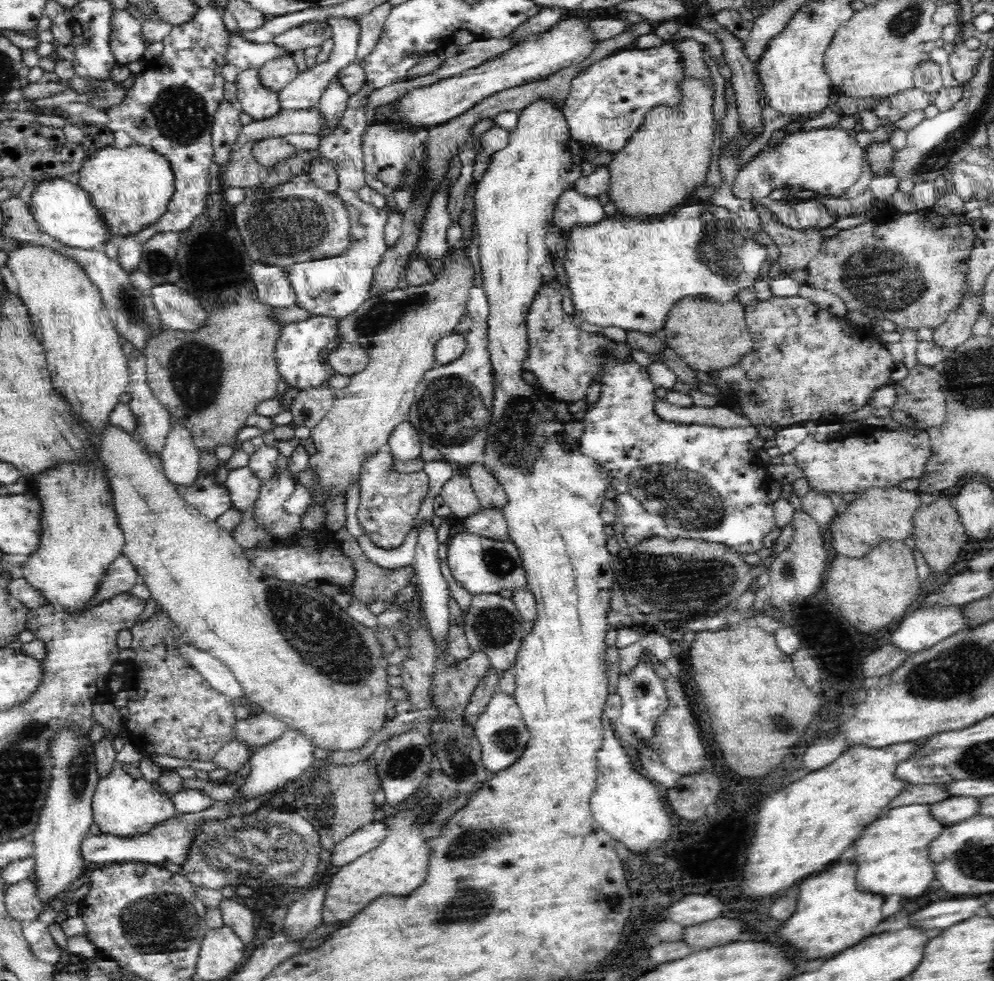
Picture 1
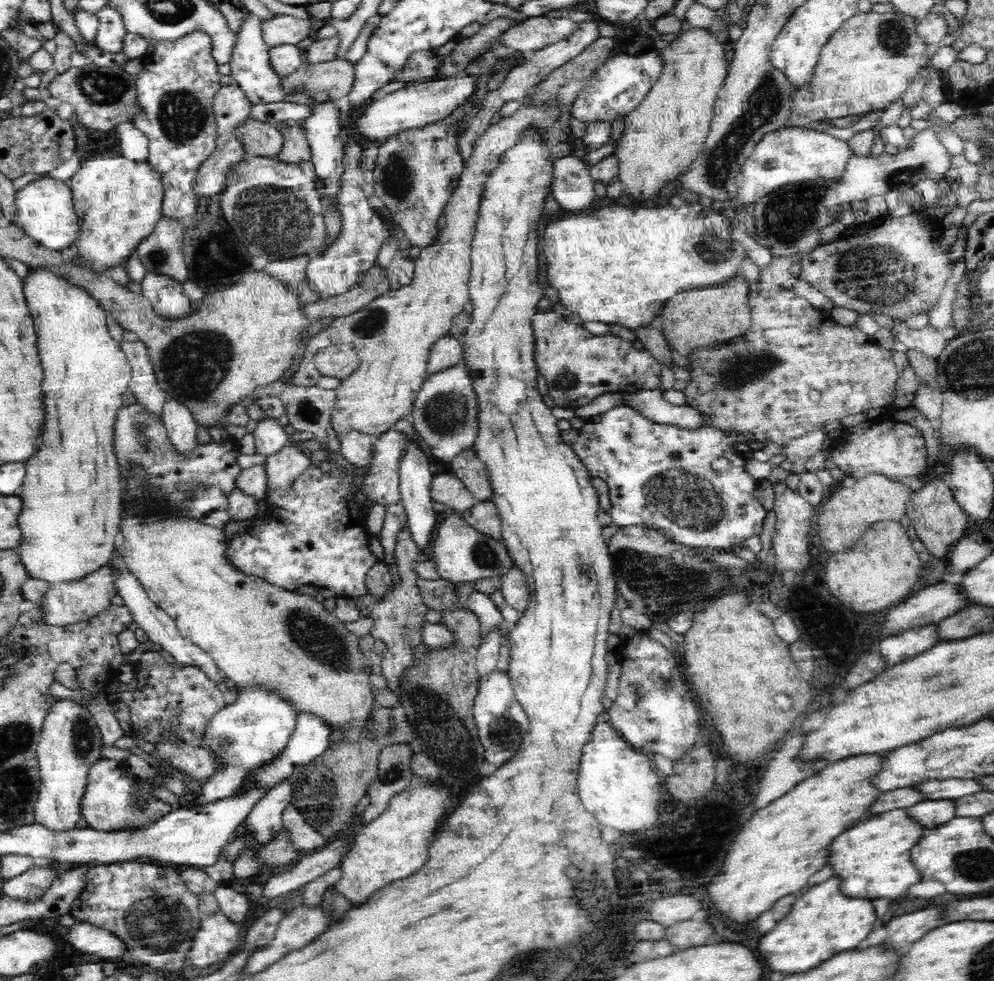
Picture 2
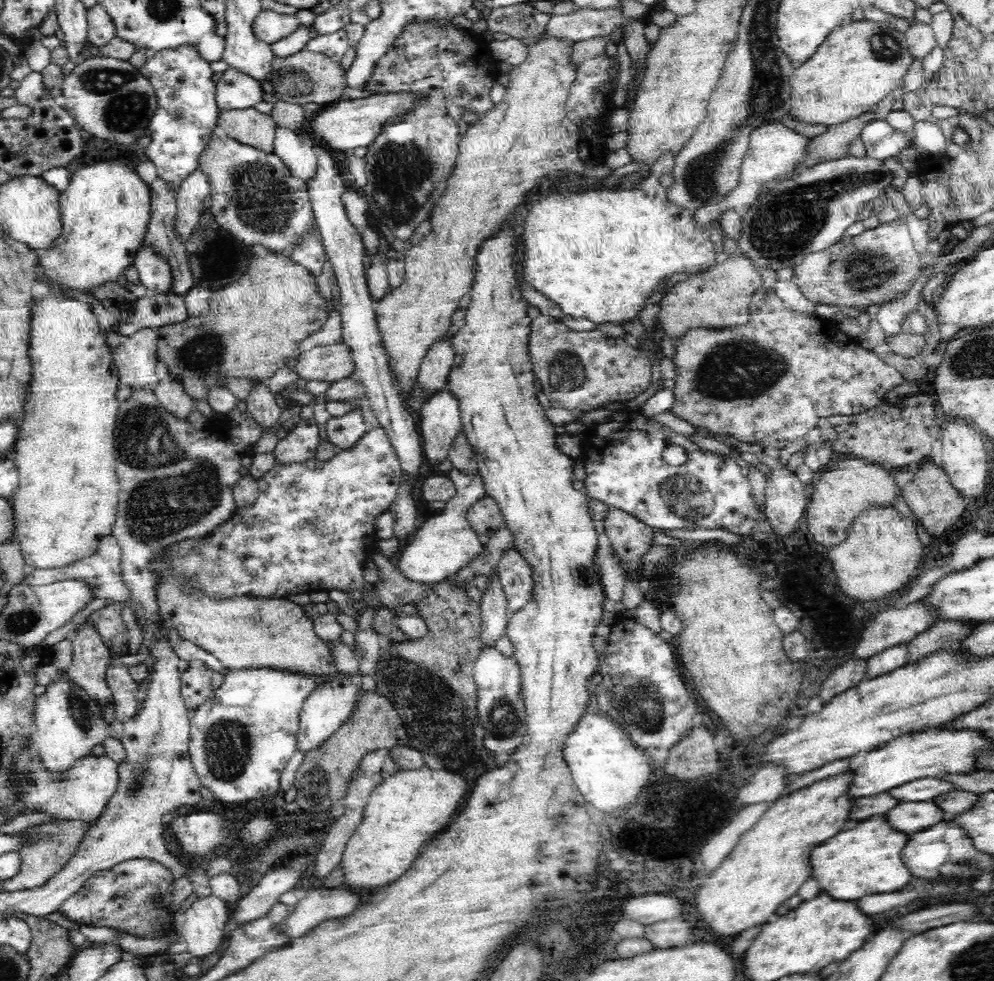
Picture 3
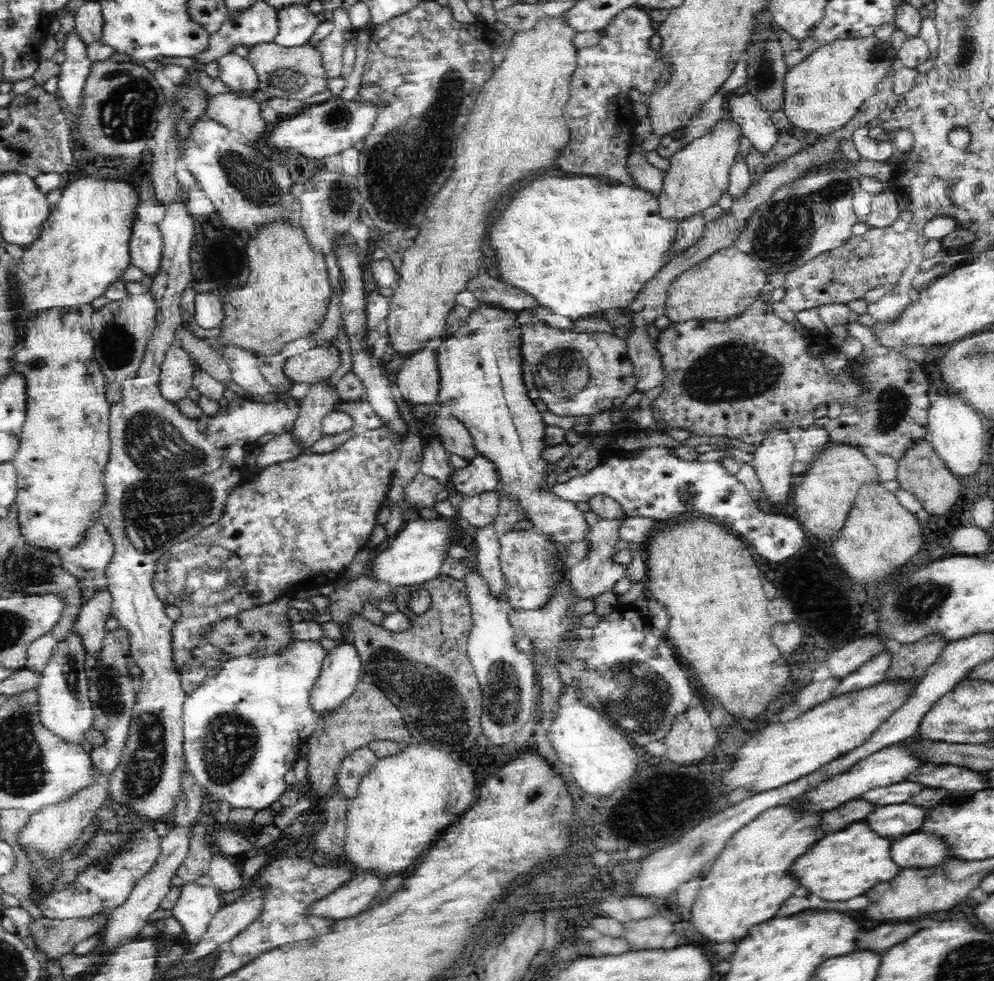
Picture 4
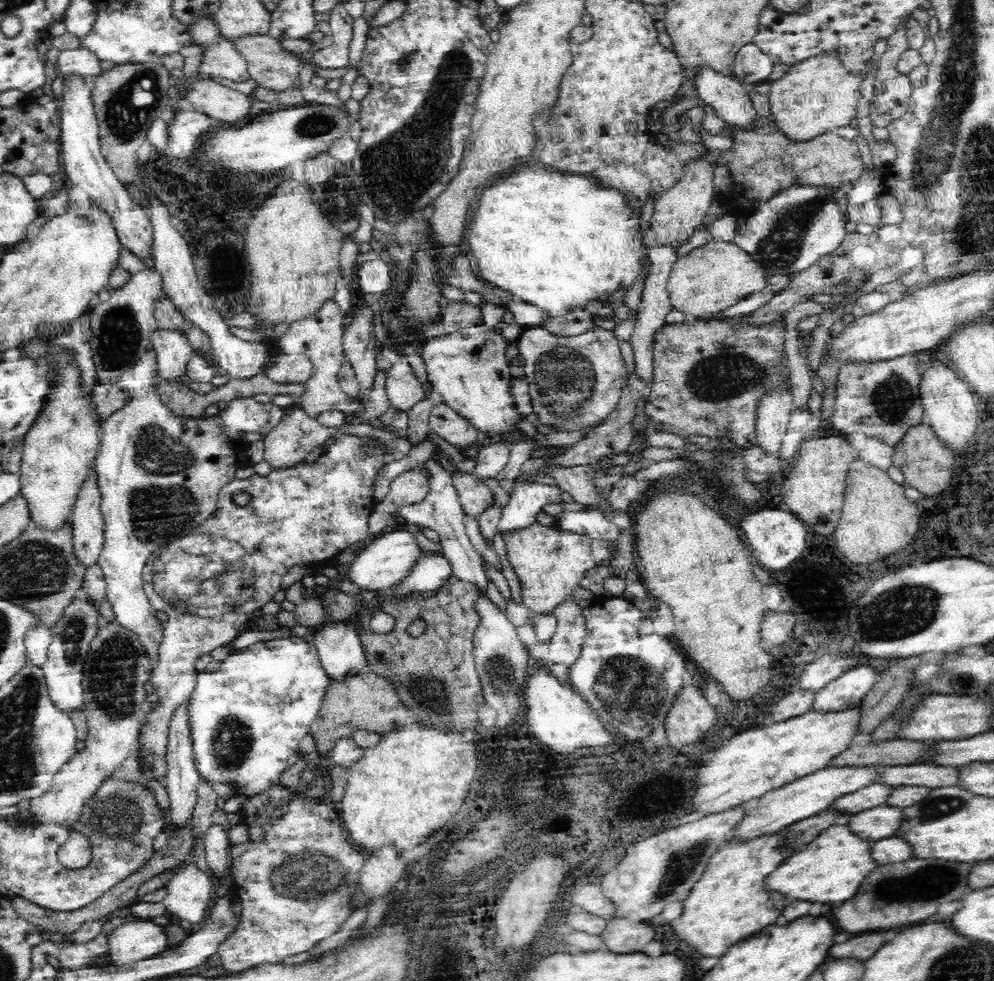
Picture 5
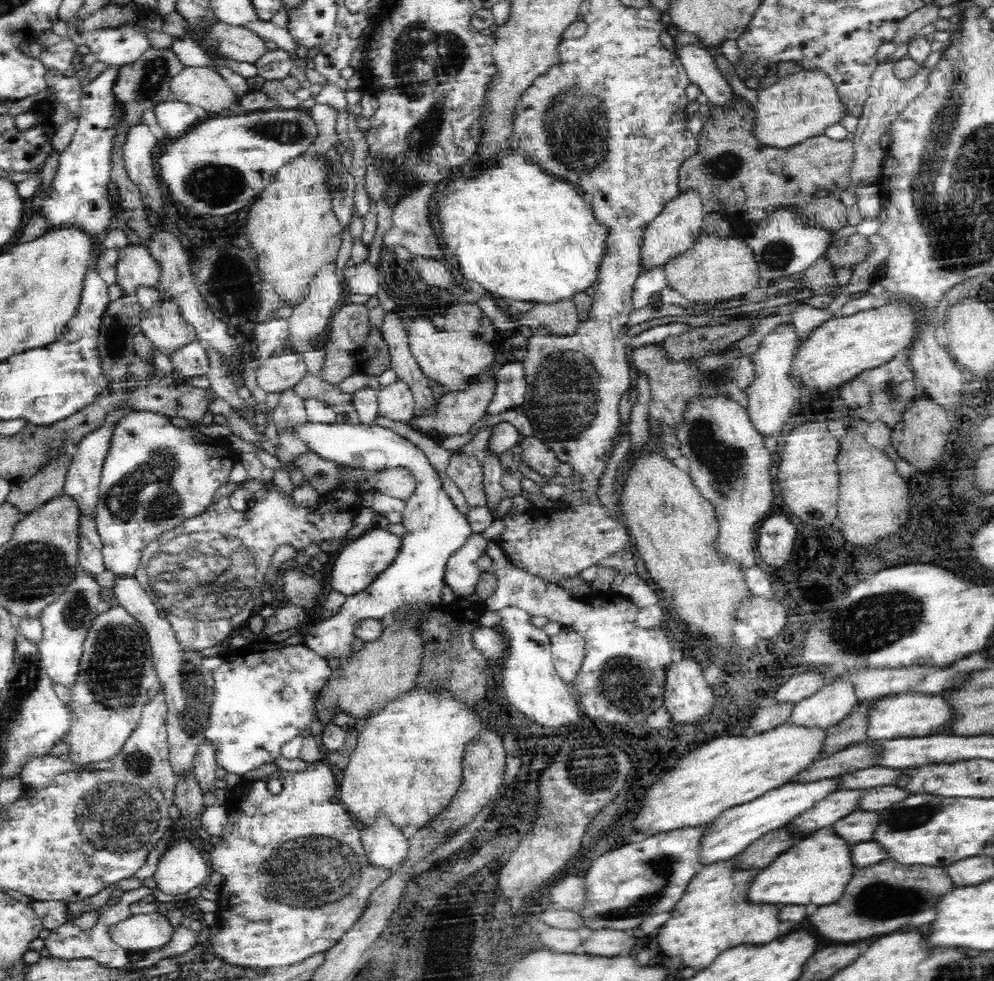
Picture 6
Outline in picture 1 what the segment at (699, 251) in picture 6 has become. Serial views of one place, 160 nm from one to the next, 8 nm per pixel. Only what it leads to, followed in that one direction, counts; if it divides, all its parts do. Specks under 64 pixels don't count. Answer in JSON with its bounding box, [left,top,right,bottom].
[661,298,753,373]

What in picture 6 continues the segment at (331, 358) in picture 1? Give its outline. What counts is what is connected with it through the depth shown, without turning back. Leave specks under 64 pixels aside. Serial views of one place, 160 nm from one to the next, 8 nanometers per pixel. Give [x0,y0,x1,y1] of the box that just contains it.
[256,351,308,394]

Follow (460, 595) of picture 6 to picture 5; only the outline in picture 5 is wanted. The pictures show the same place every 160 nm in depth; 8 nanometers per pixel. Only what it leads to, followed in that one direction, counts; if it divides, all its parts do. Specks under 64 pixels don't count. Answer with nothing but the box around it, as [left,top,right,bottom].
[498,482,562,532]

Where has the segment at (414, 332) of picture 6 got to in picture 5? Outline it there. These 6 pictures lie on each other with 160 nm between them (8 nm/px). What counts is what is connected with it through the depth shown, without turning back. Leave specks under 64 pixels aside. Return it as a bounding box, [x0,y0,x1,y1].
[420,325,524,444]

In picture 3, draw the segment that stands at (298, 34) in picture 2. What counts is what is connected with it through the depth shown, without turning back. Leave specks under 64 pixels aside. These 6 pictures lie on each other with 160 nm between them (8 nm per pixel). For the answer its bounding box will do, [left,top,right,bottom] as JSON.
[252,9,300,45]

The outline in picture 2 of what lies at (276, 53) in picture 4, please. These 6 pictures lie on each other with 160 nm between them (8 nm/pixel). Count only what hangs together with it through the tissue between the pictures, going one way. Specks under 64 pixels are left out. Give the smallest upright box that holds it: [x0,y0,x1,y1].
[280,59,354,104]

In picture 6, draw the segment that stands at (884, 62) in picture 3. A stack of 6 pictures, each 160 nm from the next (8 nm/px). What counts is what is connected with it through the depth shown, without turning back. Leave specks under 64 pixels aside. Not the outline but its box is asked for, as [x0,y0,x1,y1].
[749,68,847,148]

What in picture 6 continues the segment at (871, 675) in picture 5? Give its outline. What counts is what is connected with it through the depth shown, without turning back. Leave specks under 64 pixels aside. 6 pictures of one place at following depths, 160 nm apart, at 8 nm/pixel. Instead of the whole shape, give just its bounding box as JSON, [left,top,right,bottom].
[788,676,859,729]

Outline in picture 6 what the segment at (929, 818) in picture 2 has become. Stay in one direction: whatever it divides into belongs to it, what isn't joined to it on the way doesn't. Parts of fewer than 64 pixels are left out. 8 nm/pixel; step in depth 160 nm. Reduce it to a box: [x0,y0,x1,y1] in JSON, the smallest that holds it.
[830,810,880,844]

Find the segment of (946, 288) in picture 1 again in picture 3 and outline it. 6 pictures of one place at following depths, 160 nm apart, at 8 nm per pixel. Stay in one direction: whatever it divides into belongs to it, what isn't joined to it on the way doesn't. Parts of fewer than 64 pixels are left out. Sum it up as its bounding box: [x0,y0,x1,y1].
[791,219,923,307]

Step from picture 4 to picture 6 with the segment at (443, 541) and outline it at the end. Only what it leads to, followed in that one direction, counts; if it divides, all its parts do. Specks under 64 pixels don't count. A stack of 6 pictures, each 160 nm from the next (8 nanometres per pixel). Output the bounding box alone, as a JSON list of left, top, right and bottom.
[330,522,400,597]

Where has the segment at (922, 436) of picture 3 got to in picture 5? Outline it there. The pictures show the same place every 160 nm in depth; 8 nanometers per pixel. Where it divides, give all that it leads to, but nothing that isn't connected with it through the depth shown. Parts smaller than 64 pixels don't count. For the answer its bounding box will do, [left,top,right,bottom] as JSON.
[829,355,925,448]

